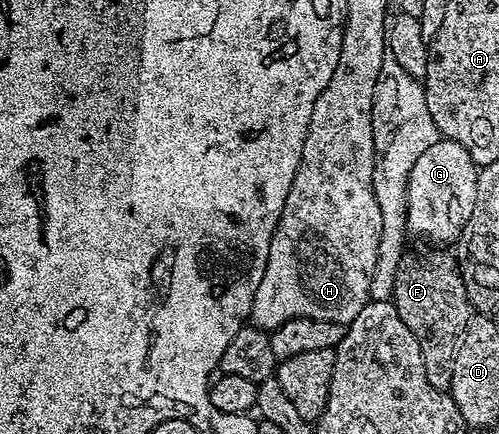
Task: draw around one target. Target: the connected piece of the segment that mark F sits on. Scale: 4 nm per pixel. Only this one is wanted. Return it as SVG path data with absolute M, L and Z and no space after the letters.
M425 254L422 258L406 257L397 268L391 301L399 312L403 324L407 324L415 340L419 340L419 348L423 352L427 368L427 380L431 380L431 384L437 390L448 391L451 376L455 376L457 347L461 345L461 338L465 334L465 329L469 327L471 317L469 294L465 291L465 282L461 278L460 269L455 265L454 255L453 258L449 254Z

